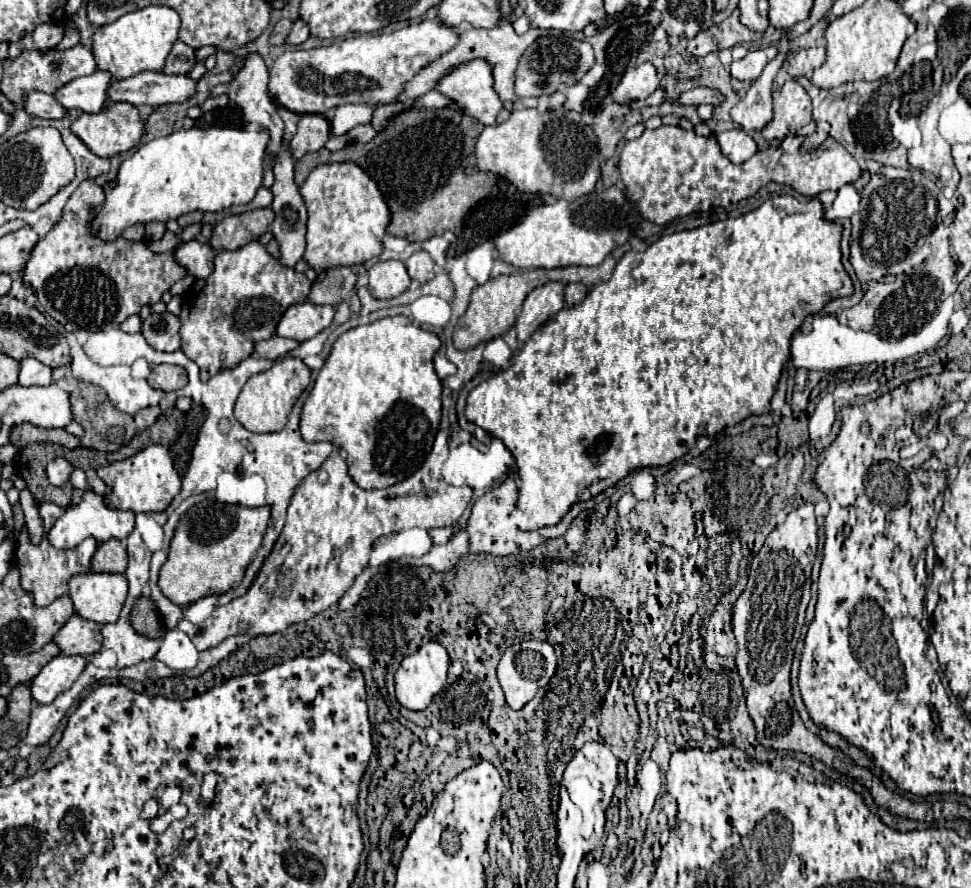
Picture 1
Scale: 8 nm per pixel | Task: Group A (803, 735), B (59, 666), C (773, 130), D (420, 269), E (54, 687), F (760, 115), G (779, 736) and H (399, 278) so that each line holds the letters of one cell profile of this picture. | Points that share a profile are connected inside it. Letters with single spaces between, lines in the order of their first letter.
A G
B E
C
D
F
H

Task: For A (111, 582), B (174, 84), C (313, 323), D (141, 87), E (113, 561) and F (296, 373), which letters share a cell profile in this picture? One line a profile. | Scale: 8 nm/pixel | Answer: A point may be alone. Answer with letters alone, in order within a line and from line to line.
A
B D
C
E
F

